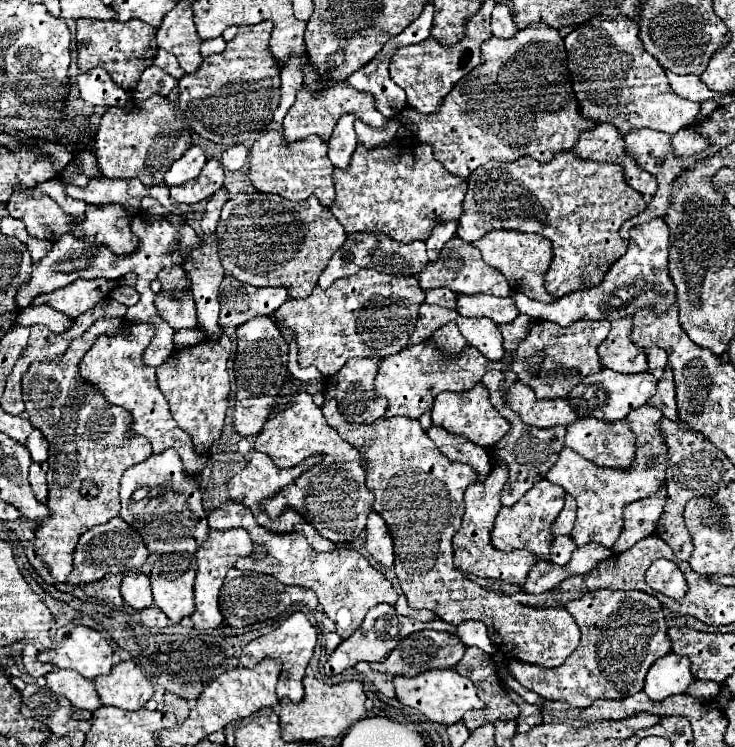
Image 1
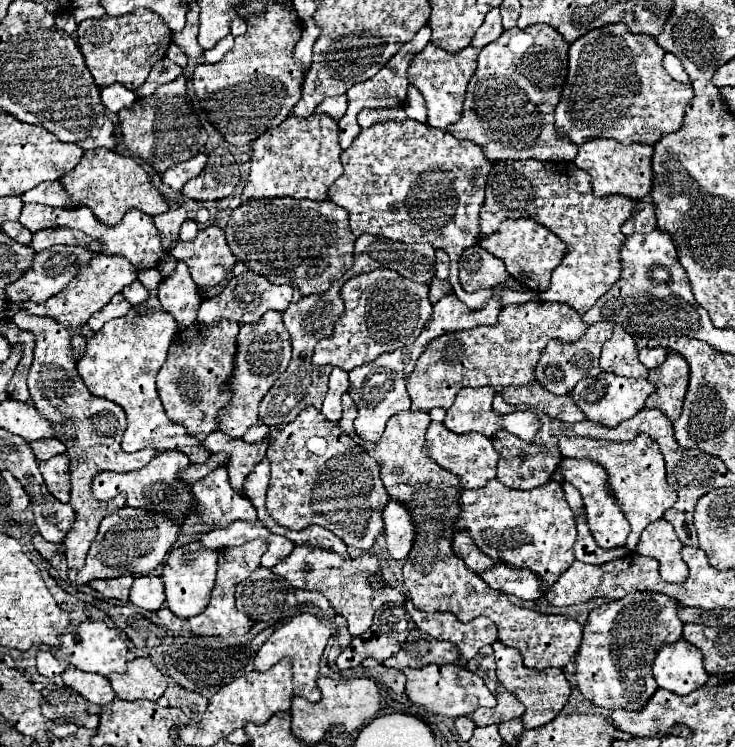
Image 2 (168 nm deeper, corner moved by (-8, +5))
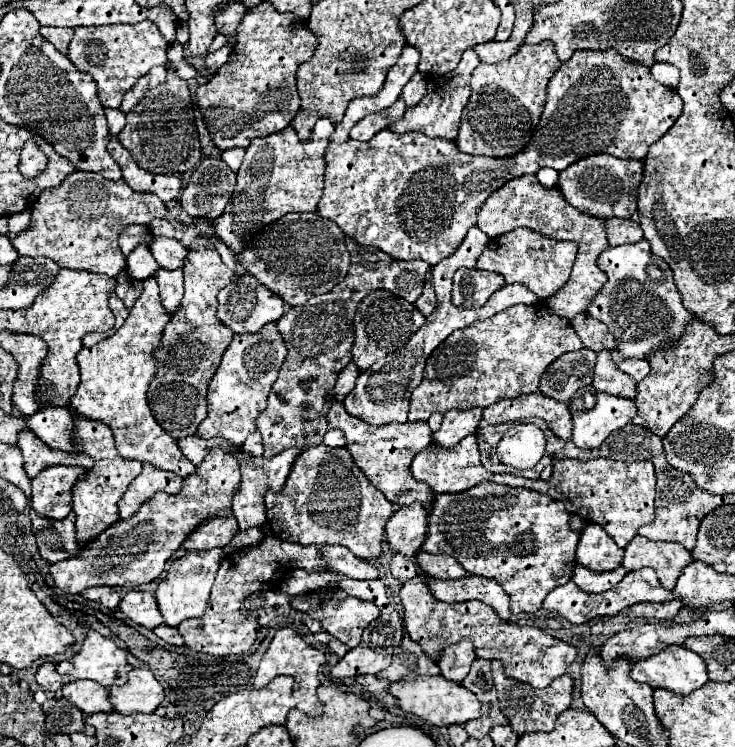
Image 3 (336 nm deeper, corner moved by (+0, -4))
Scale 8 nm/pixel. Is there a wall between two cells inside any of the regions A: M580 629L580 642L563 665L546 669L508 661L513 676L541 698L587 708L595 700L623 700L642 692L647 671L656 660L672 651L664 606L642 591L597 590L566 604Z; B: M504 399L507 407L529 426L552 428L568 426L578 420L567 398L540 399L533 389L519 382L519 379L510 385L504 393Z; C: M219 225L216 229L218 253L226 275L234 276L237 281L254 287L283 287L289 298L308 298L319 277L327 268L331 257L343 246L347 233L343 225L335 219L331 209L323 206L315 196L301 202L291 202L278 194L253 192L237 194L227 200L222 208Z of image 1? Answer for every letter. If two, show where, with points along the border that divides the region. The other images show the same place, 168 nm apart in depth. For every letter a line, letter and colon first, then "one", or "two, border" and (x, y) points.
A: one
B: one
C: one

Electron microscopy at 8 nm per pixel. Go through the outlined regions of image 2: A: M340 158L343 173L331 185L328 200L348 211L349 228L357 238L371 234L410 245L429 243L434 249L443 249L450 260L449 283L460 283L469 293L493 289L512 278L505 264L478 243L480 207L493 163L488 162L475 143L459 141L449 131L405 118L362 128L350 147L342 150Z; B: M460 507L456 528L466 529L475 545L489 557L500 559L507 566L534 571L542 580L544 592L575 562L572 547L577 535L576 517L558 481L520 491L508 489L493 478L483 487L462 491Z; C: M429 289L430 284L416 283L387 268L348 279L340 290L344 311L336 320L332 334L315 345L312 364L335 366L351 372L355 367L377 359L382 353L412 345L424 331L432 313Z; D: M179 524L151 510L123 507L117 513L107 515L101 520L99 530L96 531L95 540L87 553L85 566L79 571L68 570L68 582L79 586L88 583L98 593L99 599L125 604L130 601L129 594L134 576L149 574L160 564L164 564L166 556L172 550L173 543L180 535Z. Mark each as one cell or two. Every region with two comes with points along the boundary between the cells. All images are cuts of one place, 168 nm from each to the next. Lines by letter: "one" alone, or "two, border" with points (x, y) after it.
A: two, border (477, 242), (467, 246), (458, 256), (457, 278), (460, 282)
B: one
C: one
D: two, border (133, 576), (126, 573), (111, 578), (92, 578), (87, 582)

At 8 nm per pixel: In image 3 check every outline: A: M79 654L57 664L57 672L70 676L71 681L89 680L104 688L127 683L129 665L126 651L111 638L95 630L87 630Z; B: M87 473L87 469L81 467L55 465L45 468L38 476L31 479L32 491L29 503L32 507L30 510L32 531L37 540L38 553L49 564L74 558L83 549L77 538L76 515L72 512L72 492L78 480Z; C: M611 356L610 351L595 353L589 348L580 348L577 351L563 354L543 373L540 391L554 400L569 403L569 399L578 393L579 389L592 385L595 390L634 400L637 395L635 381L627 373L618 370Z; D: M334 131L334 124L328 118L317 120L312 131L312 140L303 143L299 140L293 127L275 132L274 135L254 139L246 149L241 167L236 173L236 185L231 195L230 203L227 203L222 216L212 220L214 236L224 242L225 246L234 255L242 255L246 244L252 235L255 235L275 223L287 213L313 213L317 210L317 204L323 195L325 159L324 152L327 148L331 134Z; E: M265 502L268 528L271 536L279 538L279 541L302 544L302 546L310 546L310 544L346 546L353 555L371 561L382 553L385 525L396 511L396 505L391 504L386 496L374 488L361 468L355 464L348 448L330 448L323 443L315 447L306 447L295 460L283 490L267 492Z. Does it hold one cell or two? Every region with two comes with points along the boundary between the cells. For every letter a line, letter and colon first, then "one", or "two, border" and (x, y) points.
A: one
B: two, border (32, 509), (43, 518), (53, 519), (62, 519), (71, 512)
C: two, border (597, 353), (593, 369), (592, 384)
D: one
E: one

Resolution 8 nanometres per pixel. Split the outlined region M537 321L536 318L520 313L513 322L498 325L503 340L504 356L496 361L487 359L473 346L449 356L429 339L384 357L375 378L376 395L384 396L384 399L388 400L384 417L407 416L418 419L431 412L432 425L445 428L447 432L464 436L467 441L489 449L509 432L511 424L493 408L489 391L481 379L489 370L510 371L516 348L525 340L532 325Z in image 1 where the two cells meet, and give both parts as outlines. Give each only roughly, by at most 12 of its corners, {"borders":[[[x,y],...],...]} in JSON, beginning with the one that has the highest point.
{"borders":[[[536,318],[498,325],[504,356],[473,346],[449,356],[429,339],[384,357],[384,417],[421,418],[439,393],[510,371]],[[479,382],[439,393],[432,425],[486,449],[509,432]]]}

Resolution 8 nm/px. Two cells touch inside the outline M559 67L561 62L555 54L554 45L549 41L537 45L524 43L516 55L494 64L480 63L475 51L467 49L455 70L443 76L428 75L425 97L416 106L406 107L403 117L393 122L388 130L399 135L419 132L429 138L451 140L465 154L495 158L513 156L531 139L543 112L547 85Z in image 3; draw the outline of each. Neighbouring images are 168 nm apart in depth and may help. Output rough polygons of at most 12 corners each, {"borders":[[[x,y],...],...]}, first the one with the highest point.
{"borders":[[[549,41],[479,63],[454,140],[465,154],[523,149],[561,62]],[[467,49],[455,70],[428,75],[425,97],[388,130],[454,141],[479,66]]]}

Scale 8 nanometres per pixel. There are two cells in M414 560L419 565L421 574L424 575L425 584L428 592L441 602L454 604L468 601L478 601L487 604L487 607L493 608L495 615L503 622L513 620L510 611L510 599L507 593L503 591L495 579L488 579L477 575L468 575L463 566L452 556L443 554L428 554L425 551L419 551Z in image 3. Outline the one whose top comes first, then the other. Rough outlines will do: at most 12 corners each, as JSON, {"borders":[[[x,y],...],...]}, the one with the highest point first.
{"borders":[[[419,551],[421,574],[442,580],[468,575],[452,556]],[[424,575],[441,602],[478,601],[503,622],[513,620],[510,599],[495,579],[467,575],[442,580]]]}

